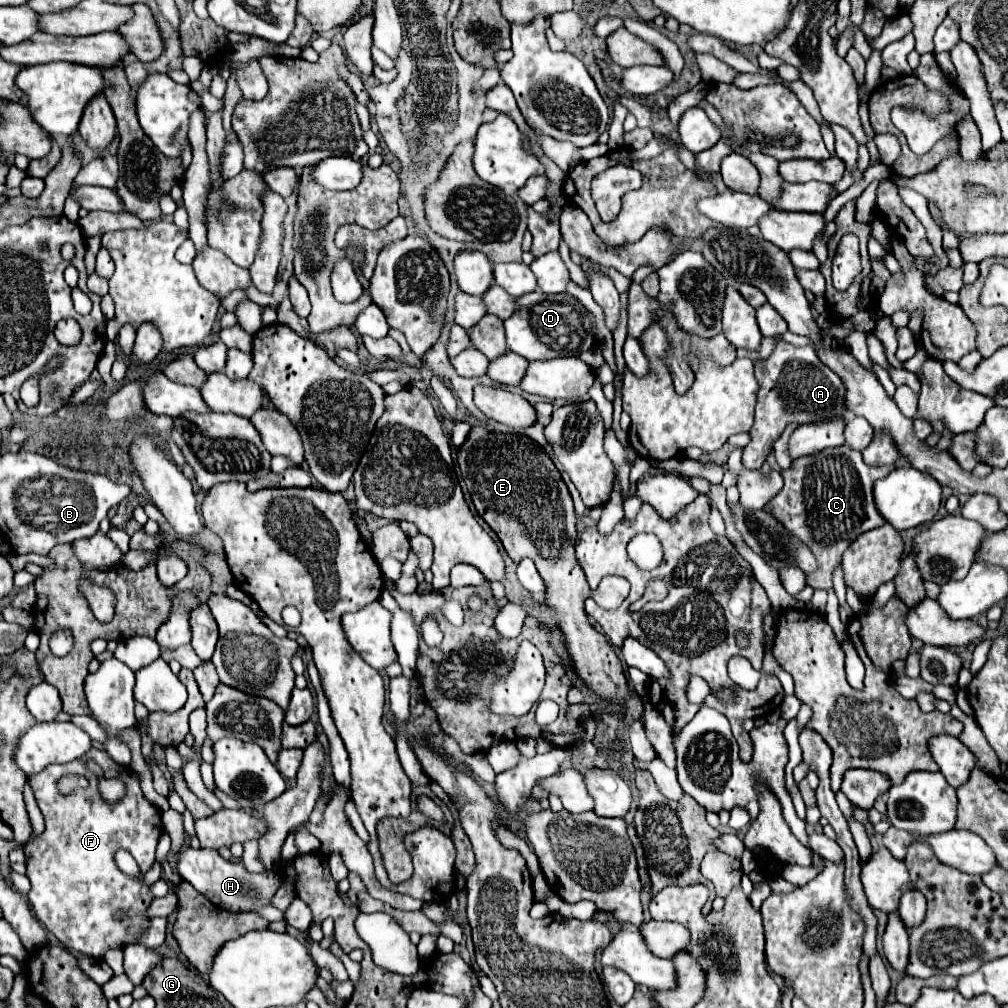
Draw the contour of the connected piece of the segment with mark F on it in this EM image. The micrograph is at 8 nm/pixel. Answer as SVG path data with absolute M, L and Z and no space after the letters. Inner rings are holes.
M92 747L84 757L76 759L72 763L48 765L44 771L32 775L28 779L28 783L34 791L36 803L40 807L42 815L44 815L44 821L46 821L44 833L38 835L38 839L26 847L26 877L32 883L32 889L28 893L28 901L32 905L32 911L34 911L36 919L50 933L54 933L66 949L84 953L88 957L102 959L102 955L108 947L126 947L126 945L130 945L136 939L136 935L148 927L148 917L144 915L144 911L148 909L152 893L150 893L150 887L144 885L140 879L128 877L116 867L114 853L118 849L130 851L132 857L136 859L140 871L146 873L156 861L154 853L156 853L158 839L162 835L160 811L152 803L146 801L134 773L128 767L120 767L120 765L112 763L112 759L108 759L108 755L102 749L96 749L96 747ZM88 759L94 759L104 769L104 777L118 777L120 781L124 781L126 795L120 801L108 803L106 799L102 799L100 789L98 789L98 777L94 777L86 771L86 761ZM70 773L86 777L90 781L90 787L88 789L76 789L68 795L62 795L58 791L58 781L60 781L62 775L70 775ZM120 909L126 911L124 921L114 919L114 913L120 911Z

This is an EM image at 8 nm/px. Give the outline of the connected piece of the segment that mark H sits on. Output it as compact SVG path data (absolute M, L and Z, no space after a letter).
M184 845L182 851L178 853L176 871L196 891L200 891L212 903L216 903L218 907L224 907L228 911L256 911L256 907L270 903L270 897L282 885L280 875L274 871L266 871L266 873L258 873L258 875L248 873L244 869L244 865L222 859L216 849L194 849L190 845Z

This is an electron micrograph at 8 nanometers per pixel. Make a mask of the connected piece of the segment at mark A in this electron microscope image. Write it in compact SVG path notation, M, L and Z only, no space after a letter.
M778 341L766 361L754 363L754 373L760 389L756 403L756 421L750 429L750 443L744 447L742 455L742 465L746 469L758 469L766 461L772 443L784 433L790 423L820 423L832 417L844 419L850 415L846 409L846 387L842 379L832 369L824 367L812 345L796 347L786 341Z

